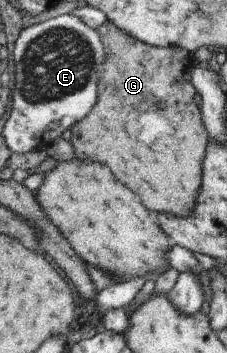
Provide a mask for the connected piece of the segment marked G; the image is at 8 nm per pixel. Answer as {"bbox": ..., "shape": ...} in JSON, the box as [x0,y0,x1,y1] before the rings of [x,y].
{"bbox":[70,21,210,216],"shape":[[[107,21],[99,29],[101,39],[104,41],[105,53],[107,60],[103,64],[103,71],[101,72],[101,82],[99,82],[99,100],[98,105],[95,106],[93,112],[89,116],[85,116],[85,120],[72,128],[72,135],[70,137],[71,143],[76,147],[77,158],[79,160],[93,160],[93,162],[100,162],[109,166],[117,180],[127,184],[140,197],[143,204],[147,205],[154,214],[171,214],[171,216],[189,216],[193,214],[195,206],[197,206],[197,198],[203,186],[203,164],[205,156],[209,152],[210,136],[207,134],[207,128],[203,124],[201,118],[201,107],[199,95],[196,92],[195,86],[192,82],[192,75],[195,71],[195,64],[191,59],[191,53],[186,49],[179,47],[162,48],[147,45],[144,41],[138,40],[135,36],[125,33],[119,26],[116,26],[112,21]]]}

